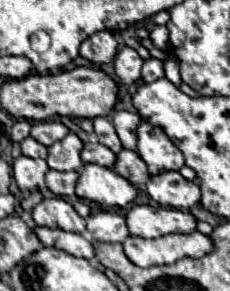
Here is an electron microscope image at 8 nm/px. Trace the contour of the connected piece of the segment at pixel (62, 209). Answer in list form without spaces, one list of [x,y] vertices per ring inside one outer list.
[[[60,197],[42,199],[32,209],[32,219],[38,227],[50,227],[50,229],[62,229],[62,231],[86,231],[86,221],[74,211],[70,203],[66,203]]]

